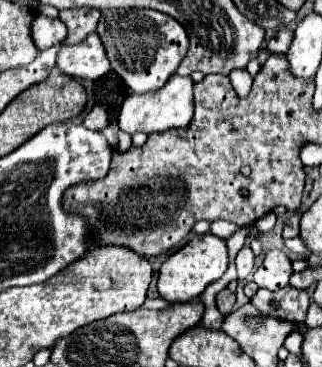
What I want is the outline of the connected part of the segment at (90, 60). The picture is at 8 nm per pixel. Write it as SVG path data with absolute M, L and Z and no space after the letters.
M89 33L87 39L81 41L79 45L61 49L57 67L75 79L89 79L89 81L107 75L111 69L97 33Z

